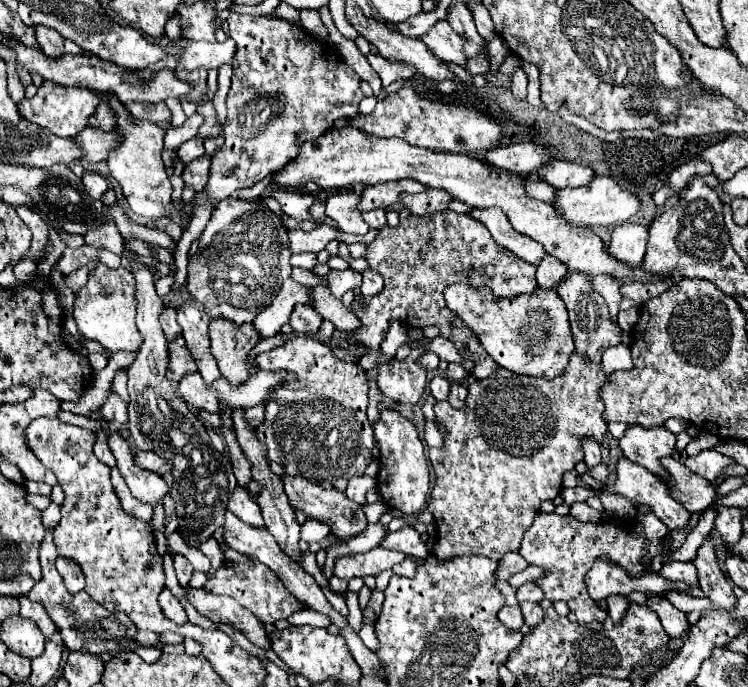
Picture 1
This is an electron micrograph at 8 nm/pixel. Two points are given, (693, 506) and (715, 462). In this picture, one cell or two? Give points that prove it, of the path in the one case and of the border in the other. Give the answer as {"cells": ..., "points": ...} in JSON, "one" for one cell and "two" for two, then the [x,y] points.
{"cells":"two","points":[[684,463],[684,465],[686,465],[688,469],[691,469],[694,473],[697,473],[702,477],[705,477],[705,480],[718,483]]}

